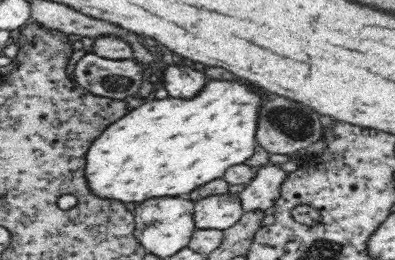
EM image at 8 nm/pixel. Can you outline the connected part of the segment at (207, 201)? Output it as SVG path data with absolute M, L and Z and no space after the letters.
M213 195L194 202L194 225L197 229L231 228L243 216L238 195Z

